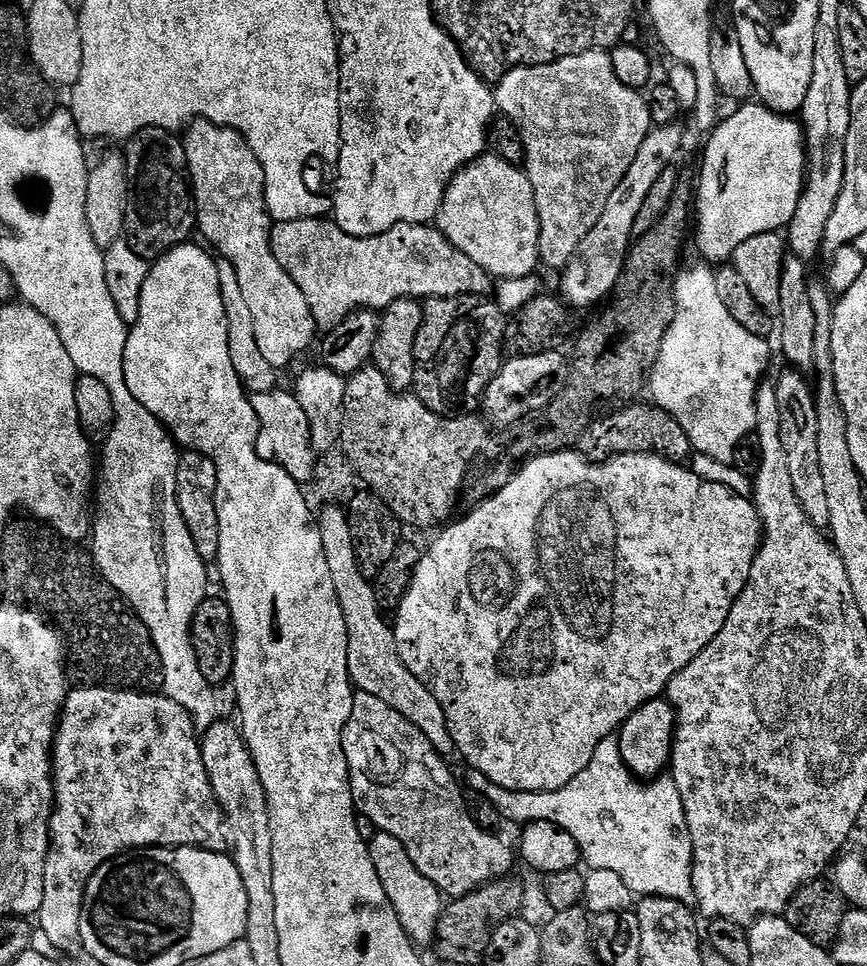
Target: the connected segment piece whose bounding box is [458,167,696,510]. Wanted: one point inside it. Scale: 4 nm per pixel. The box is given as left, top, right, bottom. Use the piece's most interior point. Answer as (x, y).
(613, 356)

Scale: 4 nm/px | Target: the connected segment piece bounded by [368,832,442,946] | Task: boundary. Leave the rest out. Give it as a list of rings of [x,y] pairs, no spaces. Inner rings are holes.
[[[377,832],[368,842],[370,858],[374,862],[374,870],[378,870],[378,882],[382,882],[382,890],[386,890],[386,898],[390,898],[390,906],[394,906],[394,914],[398,914],[398,922],[402,922],[402,930],[406,930],[413,944],[431,945],[436,938],[438,918],[442,911],[442,893],[440,889],[410,862],[410,854],[406,854],[406,846],[385,832]]]

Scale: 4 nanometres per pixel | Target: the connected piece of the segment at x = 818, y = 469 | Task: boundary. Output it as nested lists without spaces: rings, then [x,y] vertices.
[[[787,370],[774,381],[778,398],[778,434],[782,436],[782,451],[786,453],[786,467],[790,470],[791,486],[794,486],[794,498],[806,512],[806,518],[821,530],[830,526],[830,509],[824,479],[822,462],[818,462],[818,410],[813,387],[807,384],[805,373],[799,370]]]

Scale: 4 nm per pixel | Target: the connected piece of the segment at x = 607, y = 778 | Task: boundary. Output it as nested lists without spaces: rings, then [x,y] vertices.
[[[615,735],[607,736],[594,750],[594,758],[590,758],[590,766],[582,770],[562,790],[553,792],[511,792],[499,788],[486,774],[469,771],[468,788],[482,794],[494,802],[501,817],[505,821],[513,820],[517,826],[533,824],[534,822],[554,822],[574,842],[578,842],[578,850],[583,863],[589,869],[614,870],[614,874],[623,876],[626,886],[637,897],[661,896],[671,900],[680,900],[691,905],[694,900],[692,885],[692,843],[690,830],[686,822],[686,810],[682,806],[682,794],[678,794],[678,786],[672,781],[671,775],[661,774],[645,782],[632,775],[632,771],[622,762],[620,742]]]

